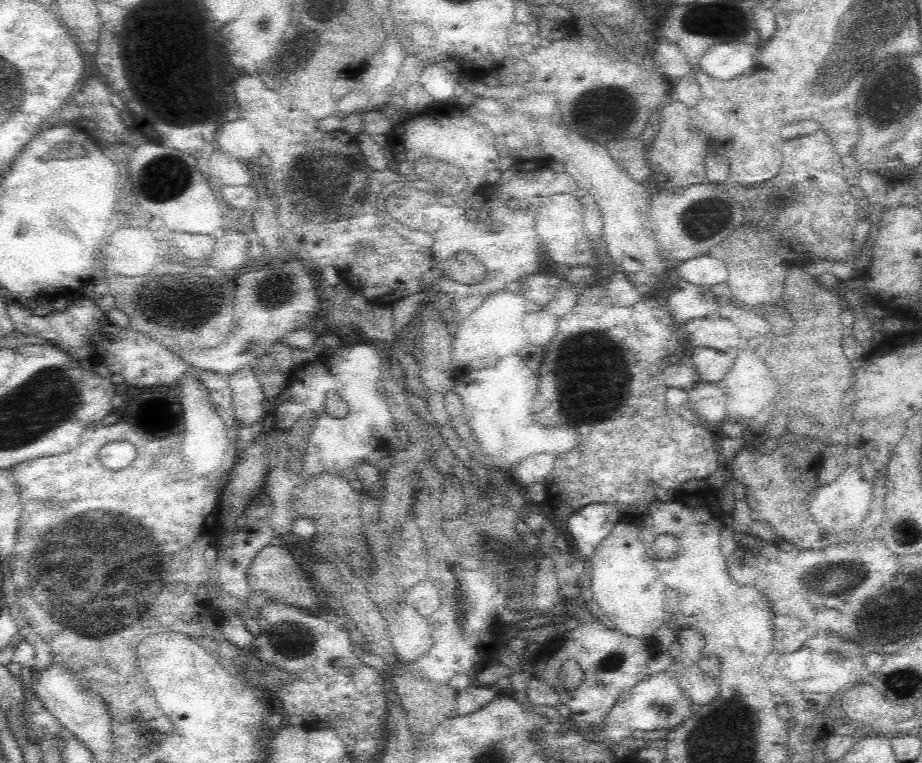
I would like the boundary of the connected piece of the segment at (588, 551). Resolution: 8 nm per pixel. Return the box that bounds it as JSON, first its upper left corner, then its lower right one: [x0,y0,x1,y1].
[566,503,618,556]

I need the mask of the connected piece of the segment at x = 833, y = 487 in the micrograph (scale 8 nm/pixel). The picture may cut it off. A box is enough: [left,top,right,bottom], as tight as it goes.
[808,460,872,536]

